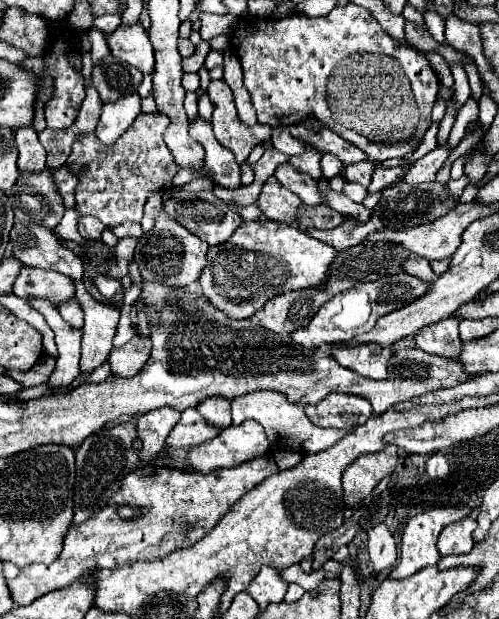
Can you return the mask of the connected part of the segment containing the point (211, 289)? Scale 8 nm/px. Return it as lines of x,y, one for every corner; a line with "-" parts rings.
244,222
228,242
212,246
208,250
208,262
200,274
200,288
204,296
220,310
224,310
230,318
244,320
250,318
254,312
262,310
264,304
284,292
292,290
304,290
304,288
318,288
328,282
330,266
336,258
336,250
312,236
308,236
304,230
280,222

